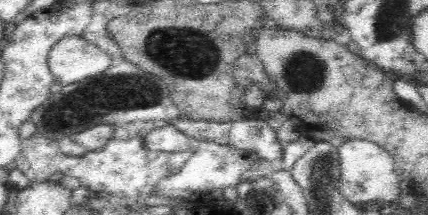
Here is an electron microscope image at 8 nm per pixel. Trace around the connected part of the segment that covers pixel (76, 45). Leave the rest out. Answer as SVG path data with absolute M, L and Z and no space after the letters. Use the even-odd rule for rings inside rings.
M69 36L52 47L47 61L53 80L66 85L106 72L111 59L107 52L86 39Z

